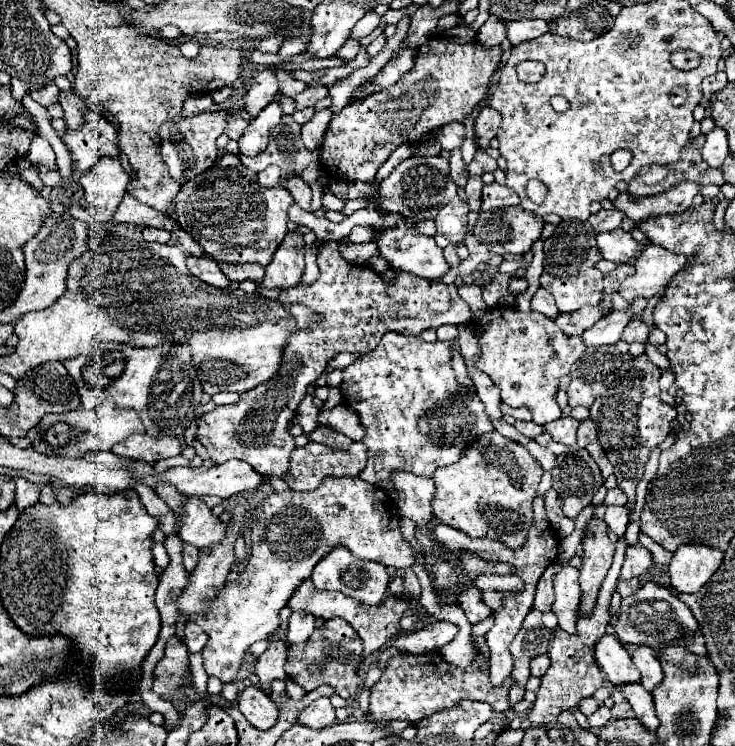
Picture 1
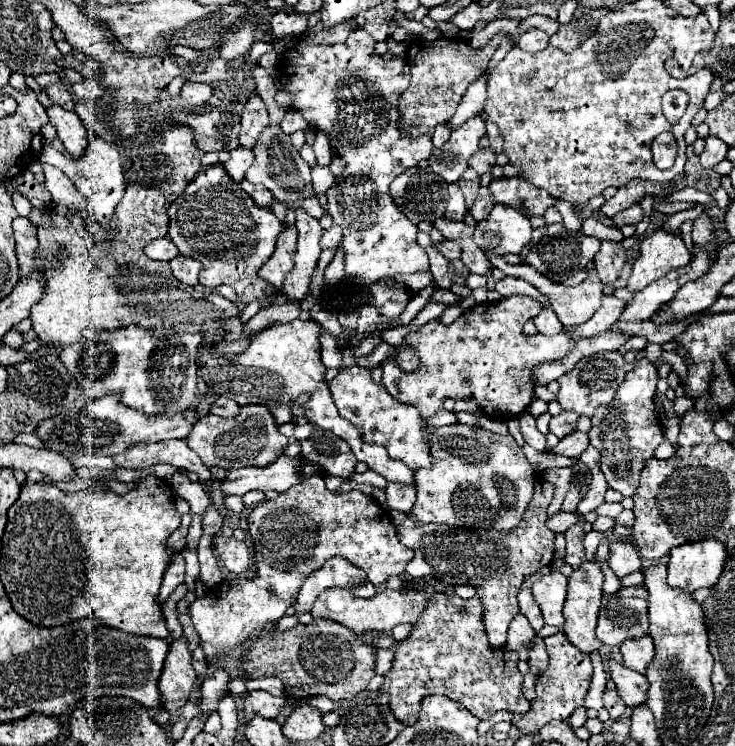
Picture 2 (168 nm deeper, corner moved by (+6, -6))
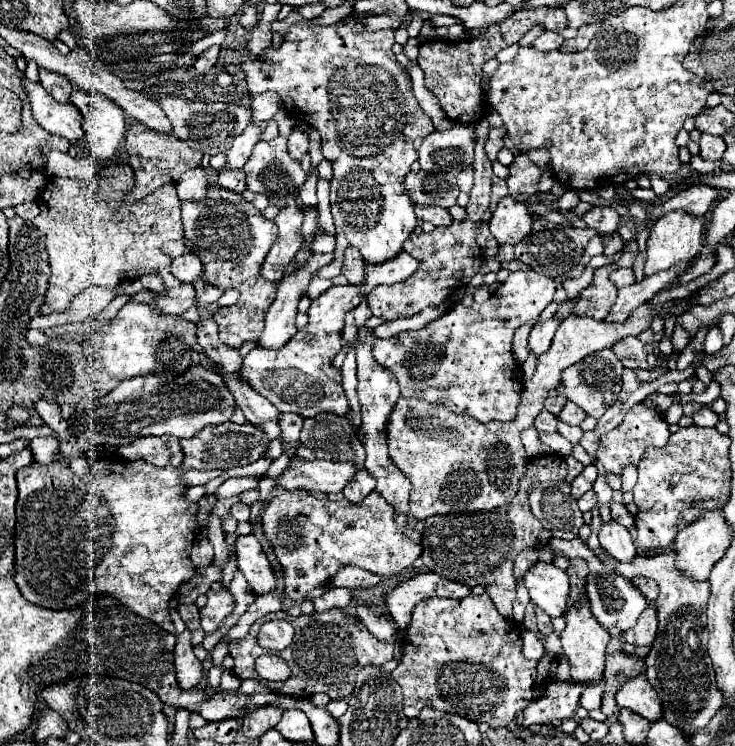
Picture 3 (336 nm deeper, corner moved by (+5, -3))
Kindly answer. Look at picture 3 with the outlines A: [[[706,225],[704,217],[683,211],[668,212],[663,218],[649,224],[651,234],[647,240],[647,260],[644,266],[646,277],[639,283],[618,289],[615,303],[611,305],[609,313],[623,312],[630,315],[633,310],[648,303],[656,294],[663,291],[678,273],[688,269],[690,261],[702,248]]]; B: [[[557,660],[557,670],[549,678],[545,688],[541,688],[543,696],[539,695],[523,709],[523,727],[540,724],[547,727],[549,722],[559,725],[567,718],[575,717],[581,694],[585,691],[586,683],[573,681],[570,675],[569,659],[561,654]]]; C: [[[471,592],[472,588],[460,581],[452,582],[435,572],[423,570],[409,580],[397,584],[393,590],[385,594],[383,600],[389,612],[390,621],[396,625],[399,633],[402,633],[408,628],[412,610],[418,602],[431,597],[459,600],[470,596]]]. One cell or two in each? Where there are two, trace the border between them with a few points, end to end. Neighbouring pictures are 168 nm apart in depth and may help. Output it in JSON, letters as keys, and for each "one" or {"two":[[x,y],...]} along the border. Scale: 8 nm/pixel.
{"A":{"two":[[688,264],[680,262],[668,270],[657,271],[646,277]]},"B":"one","C":"one"}

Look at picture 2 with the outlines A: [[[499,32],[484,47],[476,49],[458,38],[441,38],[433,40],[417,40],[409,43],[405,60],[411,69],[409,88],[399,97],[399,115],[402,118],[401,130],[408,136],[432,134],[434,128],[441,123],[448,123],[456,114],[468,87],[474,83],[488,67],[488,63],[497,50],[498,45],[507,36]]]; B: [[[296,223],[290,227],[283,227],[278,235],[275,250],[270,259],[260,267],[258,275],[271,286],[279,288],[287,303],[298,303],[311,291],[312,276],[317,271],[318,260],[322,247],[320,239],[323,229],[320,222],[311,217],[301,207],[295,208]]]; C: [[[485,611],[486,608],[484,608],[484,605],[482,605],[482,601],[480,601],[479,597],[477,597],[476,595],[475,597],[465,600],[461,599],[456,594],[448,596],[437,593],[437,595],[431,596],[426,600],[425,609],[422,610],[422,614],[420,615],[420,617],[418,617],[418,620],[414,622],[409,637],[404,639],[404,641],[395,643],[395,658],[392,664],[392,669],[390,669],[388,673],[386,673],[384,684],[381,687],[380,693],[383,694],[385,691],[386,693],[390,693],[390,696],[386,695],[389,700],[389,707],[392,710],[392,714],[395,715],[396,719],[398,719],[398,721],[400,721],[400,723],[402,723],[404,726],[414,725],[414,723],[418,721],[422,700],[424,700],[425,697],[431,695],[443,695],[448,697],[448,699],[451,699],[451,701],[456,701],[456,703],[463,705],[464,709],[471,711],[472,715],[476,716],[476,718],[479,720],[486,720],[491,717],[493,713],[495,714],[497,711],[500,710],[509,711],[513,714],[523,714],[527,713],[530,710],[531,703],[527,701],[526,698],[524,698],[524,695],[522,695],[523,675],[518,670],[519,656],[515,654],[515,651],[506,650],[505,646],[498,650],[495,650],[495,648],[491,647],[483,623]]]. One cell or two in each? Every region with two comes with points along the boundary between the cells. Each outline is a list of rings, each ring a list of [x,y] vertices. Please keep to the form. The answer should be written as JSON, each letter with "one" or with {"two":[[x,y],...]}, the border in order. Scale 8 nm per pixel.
{"A":"one","B":{"two":[[295,225],[297,238],[296,249],[292,259],[293,266],[285,275],[279,287]]},"C":"one"}

